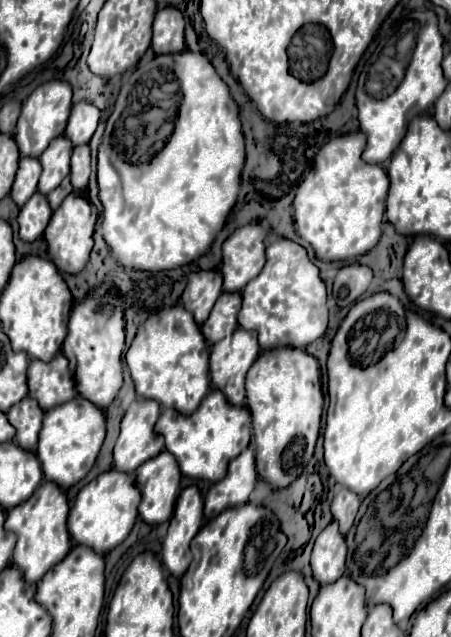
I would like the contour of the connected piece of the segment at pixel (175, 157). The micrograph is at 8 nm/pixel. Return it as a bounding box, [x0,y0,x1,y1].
[97,51,245,269]

